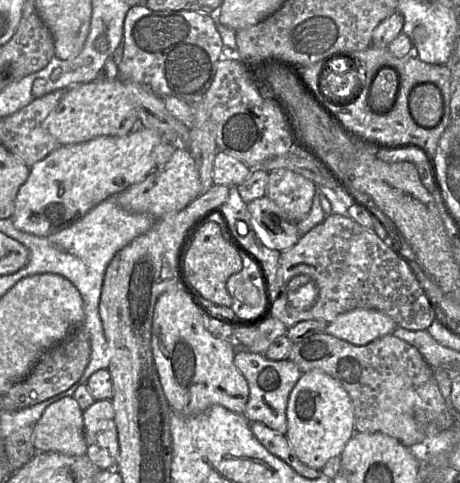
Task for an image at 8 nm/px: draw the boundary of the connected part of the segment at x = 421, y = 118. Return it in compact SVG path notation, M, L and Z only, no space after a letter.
M428 82L419 83L412 88L408 106L413 119L422 127L434 127L443 114L440 90Z

